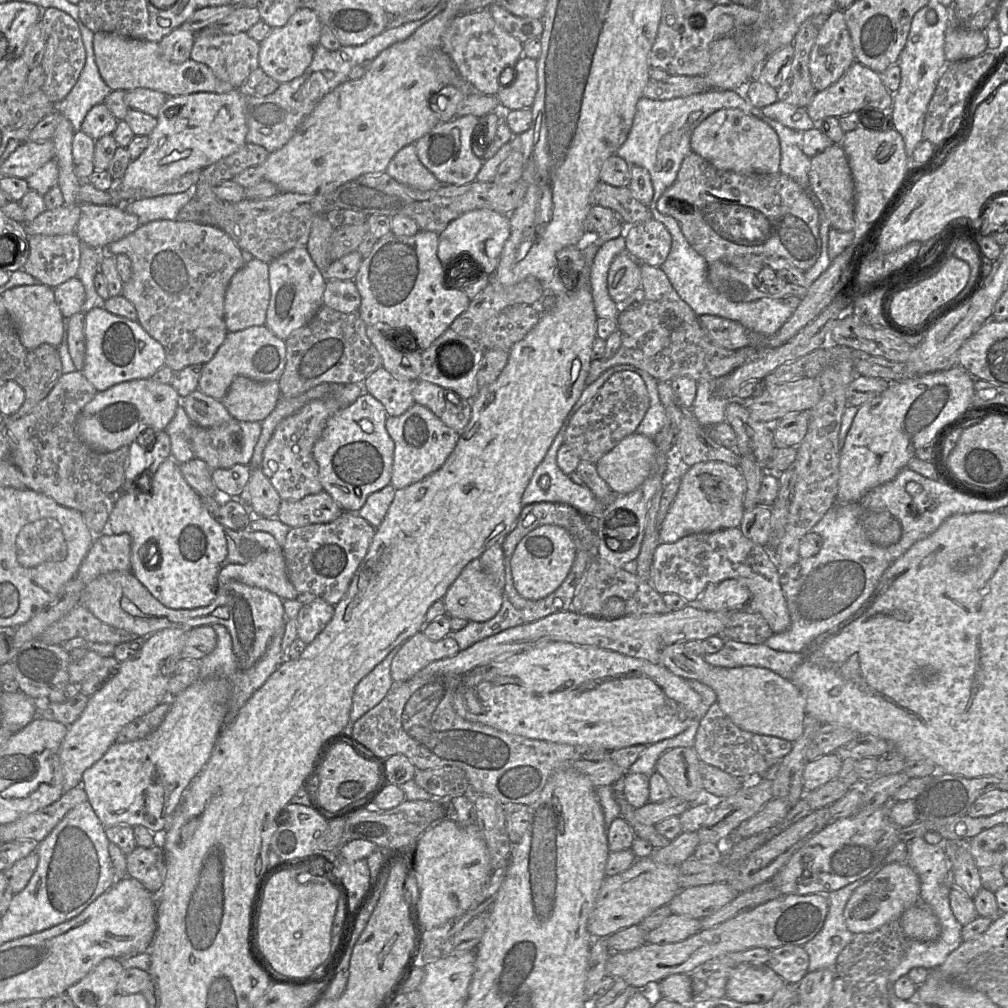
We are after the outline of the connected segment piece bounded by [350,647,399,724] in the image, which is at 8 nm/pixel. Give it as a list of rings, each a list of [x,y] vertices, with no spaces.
[[[399,647],[394,648],[356,685],[350,711],[351,724],[377,706],[393,687],[391,664],[398,650]]]

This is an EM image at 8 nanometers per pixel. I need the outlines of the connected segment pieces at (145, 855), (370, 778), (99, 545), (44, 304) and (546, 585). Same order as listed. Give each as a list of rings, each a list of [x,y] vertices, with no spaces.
[[[160,846],[136,848],[128,855],[127,875],[142,883],[152,894],[157,895],[164,883],[165,854]]]
[[[336,740],[327,748],[319,769],[317,801],[328,811],[341,810],[373,790],[378,777],[378,766],[375,762],[359,756],[347,742]]]
[[[105,531],[95,535],[76,577],[88,584],[98,576],[113,571],[131,569],[131,537],[127,533],[112,534]]]
[[[42,284],[18,286],[6,290],[2,298],[20,342],[25,348],[35,349],[41,344],[59,347],[63,336],[64,317],[55,302],[53,288]]]
[[[555,525],[538,527],[517,545],[511,559],[516,591],[523,598],[537,601],[555,592],[568,576],[576,556],[574,541],[567,530]]]

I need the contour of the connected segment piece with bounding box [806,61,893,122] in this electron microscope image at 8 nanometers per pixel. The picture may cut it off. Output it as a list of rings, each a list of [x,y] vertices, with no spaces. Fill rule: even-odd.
[[[855,61],[837,82],[823,91],[816,92],[806,111],[814,122],[830,116],[839,118],[851,112],[872,110],[888,112],[892,106],[892,99],[893,94],[882,83],[880,73]]]

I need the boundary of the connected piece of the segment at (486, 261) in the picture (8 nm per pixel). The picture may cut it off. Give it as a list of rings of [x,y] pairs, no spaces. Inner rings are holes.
[[[490,209],[472,210],[472,211],[469,211],[465,214],[461,215],[457,219],[453,220],[447,226],[447,228],[440,234],[439,247],[438,247],[438,257],[439,257],[439,260],[441,261],[441,263],[445,266],[445,269],[447,269],[447,271],[446,271],[447,276],[448,276],[448,271],[453,270],[452,264],[455,263],[456,261],[461,261],[461,266],[458,266],[459,269],[453,270],[453,273],[455,273],[457,270],[460,270],[460,275],[459,275],[459,278],[457,279],[457,281],[460,280],[460,276],[464,274],[464,272],[465,272],[464,267],[466,267],[466,266],[474,267],[475,270],[484,271],[485,273],[489,274],[489,276],[494,275],[494,273],[496,272],[497,267],[498,267],[498,263],[500,260],[500,256],[501,256],[503,247],[504,247],[506,241],[509,239],[510,234],[511,234],[511,227],[510,227],[509,215],[501,214],[499,212],[496,212],[496,211],[493,211]]]

